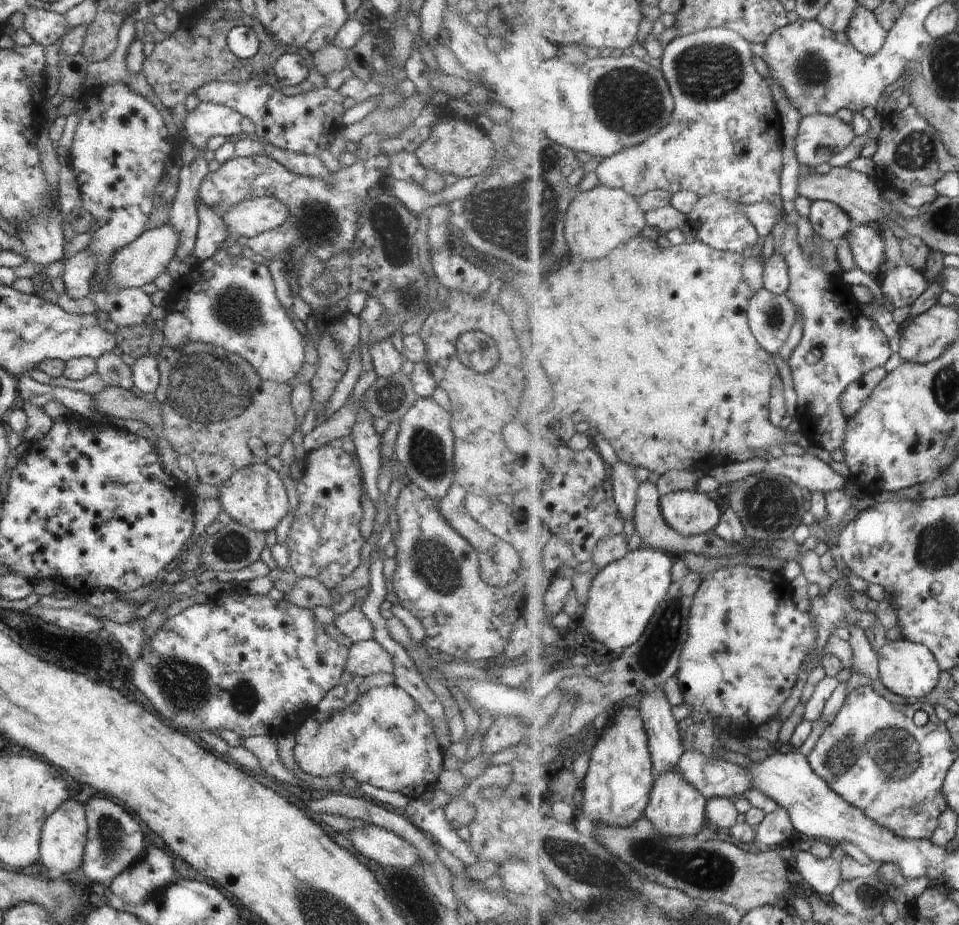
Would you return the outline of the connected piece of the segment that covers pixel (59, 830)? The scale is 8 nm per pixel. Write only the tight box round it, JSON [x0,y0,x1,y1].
[39,799,88,876]

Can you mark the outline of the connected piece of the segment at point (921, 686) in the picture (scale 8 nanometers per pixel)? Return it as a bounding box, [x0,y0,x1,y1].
[880,638,943,701]

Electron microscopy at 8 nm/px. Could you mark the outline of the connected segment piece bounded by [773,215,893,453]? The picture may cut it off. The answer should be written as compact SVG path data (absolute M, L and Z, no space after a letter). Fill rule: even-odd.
M785 218L777 223L773 233L776 249L784 252L791 273L791 288L786 295L790 295L799 308L799 313L804 318L804 333L802 340L788 359L788 365L792 370L795 391L798 396L797 410L804 416L802 432L812 439L812 446L819 446L826 451L843 449L847 442L847 429L849 419L845 414L845 406L842 405L842 396L852 385L862 380L868 372L874 368L880 368L888 364L892 358L890 340L884 334L880 326L864 316L861 303L852 294L852 285L844 280L840 273L828 273L826 270L815 267L811 258L795 240L794 225L790 225Z

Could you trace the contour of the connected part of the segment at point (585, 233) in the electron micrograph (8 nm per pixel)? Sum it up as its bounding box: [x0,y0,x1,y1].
[567,185,648,261]

